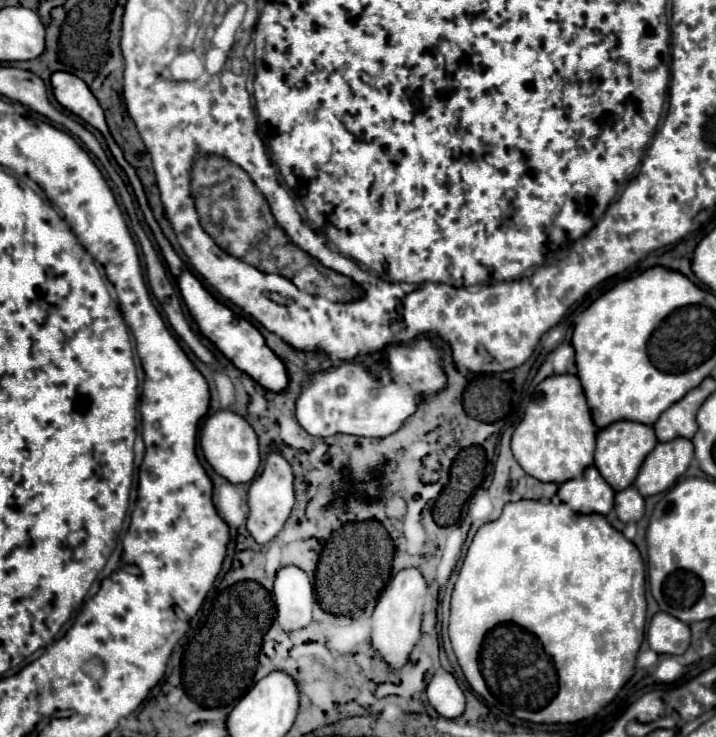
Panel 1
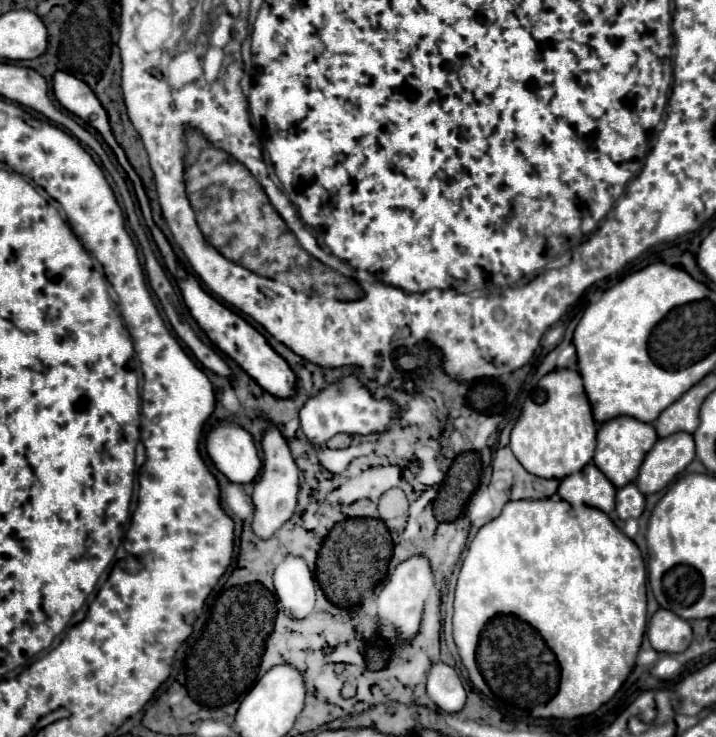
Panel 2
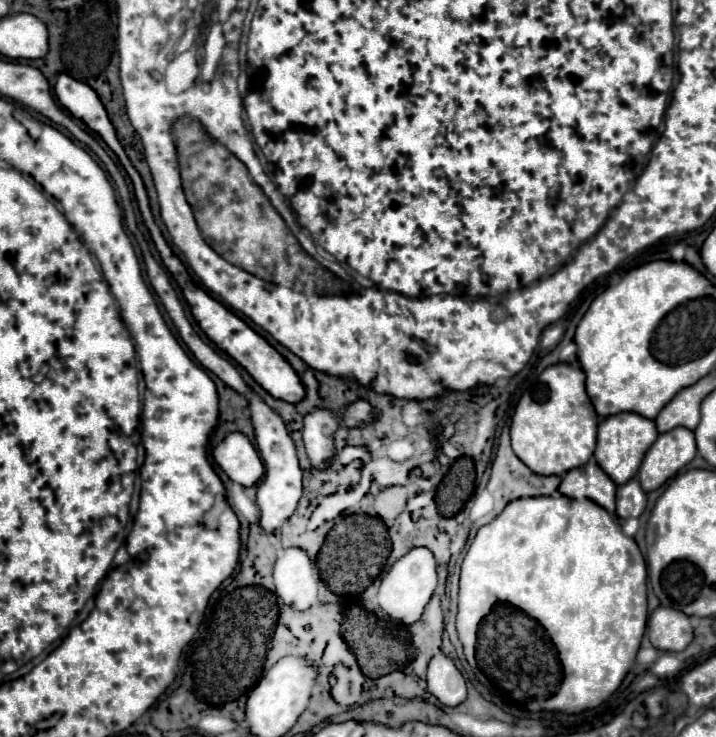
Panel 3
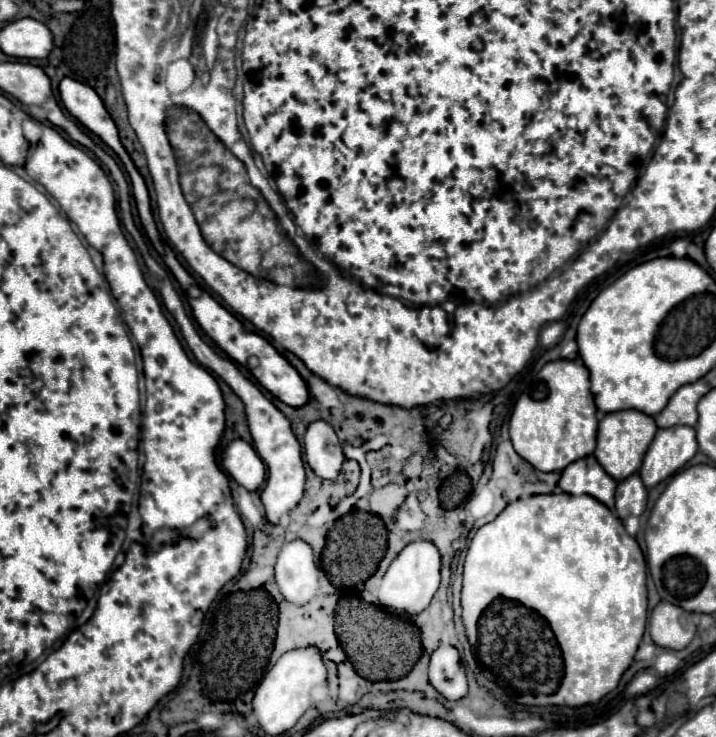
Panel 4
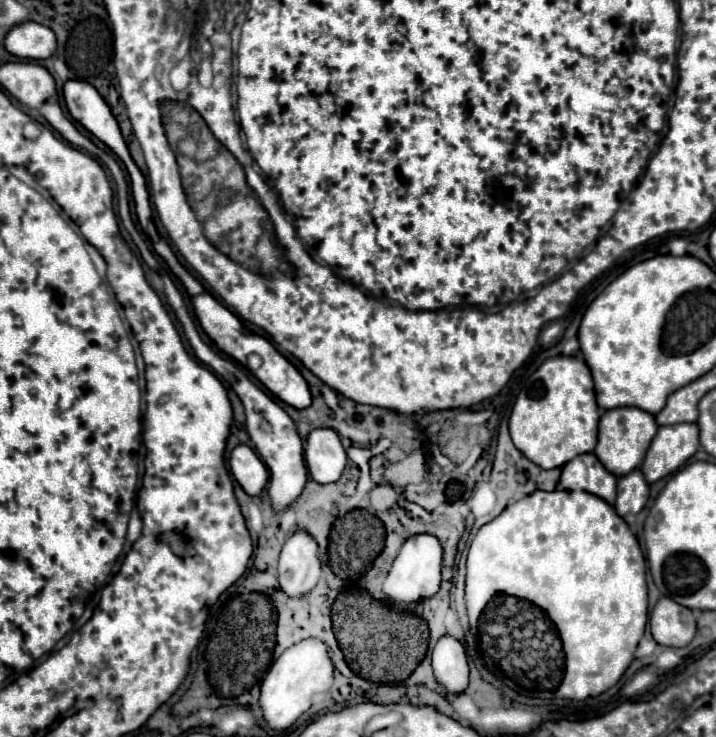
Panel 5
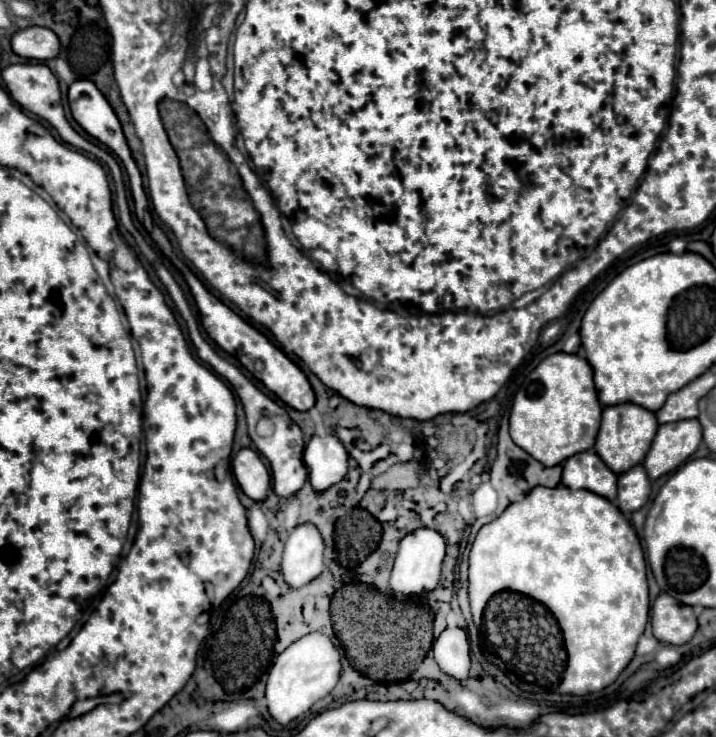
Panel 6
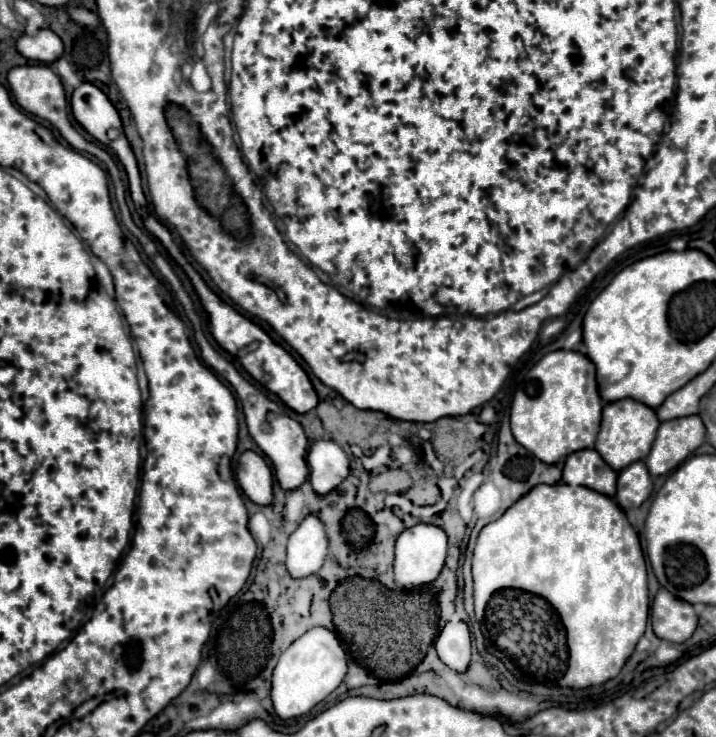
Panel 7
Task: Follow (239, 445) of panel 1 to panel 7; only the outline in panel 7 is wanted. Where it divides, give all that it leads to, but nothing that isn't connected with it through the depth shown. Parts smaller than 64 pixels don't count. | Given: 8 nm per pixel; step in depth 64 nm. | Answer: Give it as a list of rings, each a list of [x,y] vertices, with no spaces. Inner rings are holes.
[[[252,450],[240,454],[236,478],[242,492],[256,504],[268,506],[272,502],[272,470],[264,458]]]

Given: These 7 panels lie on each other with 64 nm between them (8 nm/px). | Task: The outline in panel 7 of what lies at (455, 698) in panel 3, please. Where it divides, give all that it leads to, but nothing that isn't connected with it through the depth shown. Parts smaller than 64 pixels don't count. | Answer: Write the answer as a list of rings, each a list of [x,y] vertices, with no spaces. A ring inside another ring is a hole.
[[[462,620],[448,622],[434,642],[438,658],[456,672],[466,672],[470,664],[470,628]]]

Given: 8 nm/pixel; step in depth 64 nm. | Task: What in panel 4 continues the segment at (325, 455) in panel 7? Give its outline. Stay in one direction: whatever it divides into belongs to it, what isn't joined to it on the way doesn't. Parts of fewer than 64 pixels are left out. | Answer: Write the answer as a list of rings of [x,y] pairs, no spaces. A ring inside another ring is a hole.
[[[316,420],[304,434],[304,452],[310,468],[320,478],[336,478],[345,461],[342,446],[332,437],[332,426],[324,420]]]

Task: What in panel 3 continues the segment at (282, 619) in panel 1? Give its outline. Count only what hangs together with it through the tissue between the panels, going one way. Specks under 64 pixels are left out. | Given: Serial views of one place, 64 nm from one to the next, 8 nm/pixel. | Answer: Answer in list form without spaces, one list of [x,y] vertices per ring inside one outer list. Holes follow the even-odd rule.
[[[286,548],[274,566],[276,594],[288,606],[304,612],[316,604],[320,574],[310,562],[308,554],[300,548]]]

